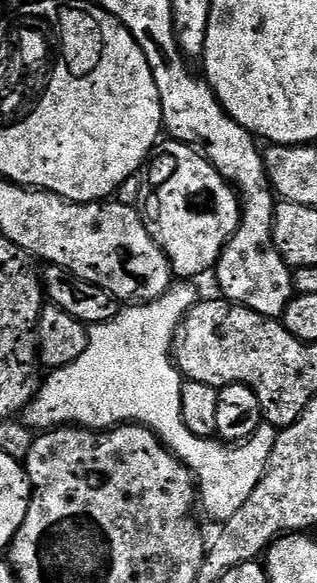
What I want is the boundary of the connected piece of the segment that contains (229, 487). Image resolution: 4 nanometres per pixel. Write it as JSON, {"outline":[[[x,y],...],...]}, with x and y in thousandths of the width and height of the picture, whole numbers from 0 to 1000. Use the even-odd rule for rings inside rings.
{"outline":[[[558,484],[495,515],[457,520],[420,518],[385,527],[366,542],[334,549],[328,556],[300,556],[281,563],[274,600],[237,614],[205,631],[164,633],[139,647],[129,667],[73,702],[76,726],[104,738],[164,738],[196,731],[252,731],[297,738],[363,734],[372,727],[451,727],[505,751],[533,774],[549,775],[596,801],[615,818],[628,839],[628,864],[666,890],[707,895],[804,847],[804,834],[817,834],[817,820],[830,820],[842,792],[855,786],[855,772],[874,756],[877,736],[861,729],[823,726],[782,755],[726,765],[685,751],[650,751],[603,744],[577,724],[577,696],[571,695],[571,660],[577,647],[555,624],[546,623],[546,581],[558,563],[584,540],[628,520],[628,506],[606,494],[606,485]]]}

